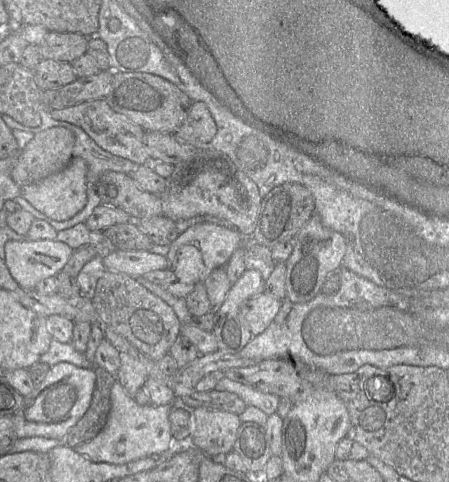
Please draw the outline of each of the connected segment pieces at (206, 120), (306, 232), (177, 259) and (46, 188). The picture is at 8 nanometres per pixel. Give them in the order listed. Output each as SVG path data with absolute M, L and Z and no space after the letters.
M199 101L193 102L188 117L174 135L198 149L206 149L210 147L217 132L218 127L209 108Z
M314 210L309 220L292 238L293 251L286 263L286 299L292 303L305 303L322 293L323 284L333 271L339 270L346 253L345 237L325 227Z
M198 223L189 227L169 245L168 268L175 274L176 281L162 287L176 297L186 298L197 284L204 283L213 270L225 267L243 241L243 236L235 228L213 223Z
M73 157L62 171L38 182L20 187L21 196L35 209L56 221L66 221L77 215L87 204L87 162L81 157Z

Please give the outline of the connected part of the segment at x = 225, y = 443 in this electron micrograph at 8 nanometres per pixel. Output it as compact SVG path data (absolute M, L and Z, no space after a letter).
M198 407L192 410L193 430L190 444L215 459L231 451L241 425L239 415L224 410Z

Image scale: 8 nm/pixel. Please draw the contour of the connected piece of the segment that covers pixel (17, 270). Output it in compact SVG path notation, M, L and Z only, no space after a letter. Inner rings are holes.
M11 240L5 244L5 263L15 281L25 289L35 289L37 284L60 273L74 250L66 243L55 240Z

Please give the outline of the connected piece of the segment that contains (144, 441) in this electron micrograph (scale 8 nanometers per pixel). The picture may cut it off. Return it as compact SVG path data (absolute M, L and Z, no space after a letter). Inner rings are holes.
M116 381L110 392L111 409L103 430L92 440L73 449L95 463L125 464L134 460L164 458L176 446L171 434L169 413L174 405L141 406Z

